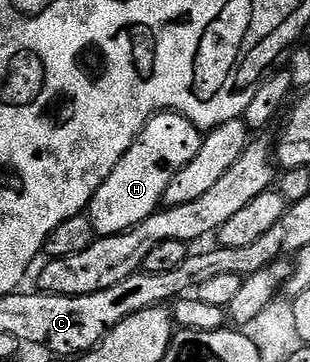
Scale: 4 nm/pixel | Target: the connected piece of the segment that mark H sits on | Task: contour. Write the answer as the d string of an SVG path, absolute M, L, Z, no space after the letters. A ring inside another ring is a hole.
M162 111L160 115L153 116L131 149L127 149L119 165L115 165L111 177L99 185L88 205L87 214L98 236L123 235L158 210L162 206L167 185L171 185L175 173L179 173L179 169L187 166L199 153L202 138L202 128L174 111Z

